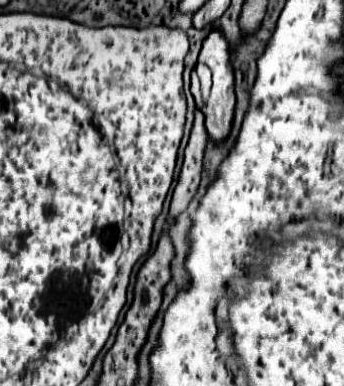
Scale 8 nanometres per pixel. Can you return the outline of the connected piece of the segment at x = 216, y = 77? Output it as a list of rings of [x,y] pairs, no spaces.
[[[213,30],[205,42],[203,42],[203,48],[201,48],[201,54],[199,54],[199,62],[207,64],[211,74],[213,74],[213,88],[211,88],[211,96],[209,96],[209,102],[203,104],[201,100],[201,92],[199,92],[199,78],[197,78],[197,72],[191,72],[191,94],[195,98],[195,104],[197,108],[205,114],[205,126],[207,126],[207,132],[211,136],[211,140],[215,144],[223,142],[229,132],[231,132],[231,122],[233,122],[233,110],[235,110],[235,90],[233,90],[233,66],[231,66],[231,54],[229,54],[229,42],[223,38],[223,34],[219,30]]]

